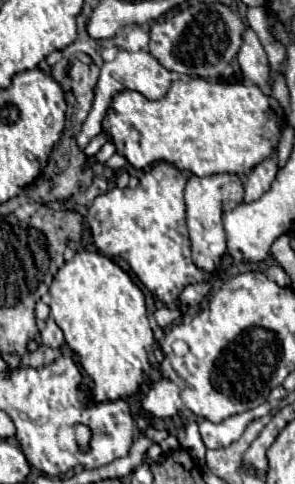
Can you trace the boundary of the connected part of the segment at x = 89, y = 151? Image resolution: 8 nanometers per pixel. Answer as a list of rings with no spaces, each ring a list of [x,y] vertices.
[[[102,131],[99,135],[94,137],[87,147],[83,150],[87,157],[95,156],[101,149],[101,147],[109,140],[109,135]]]

